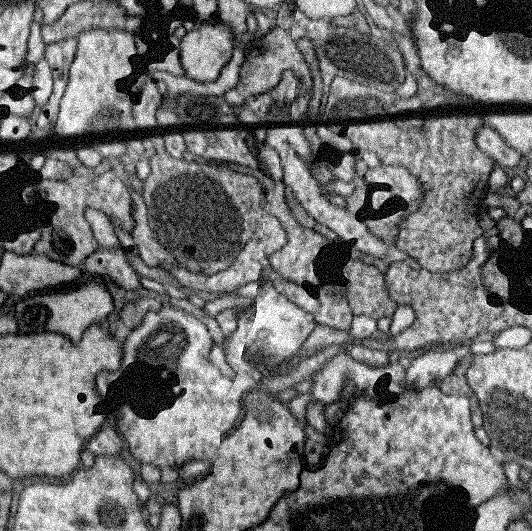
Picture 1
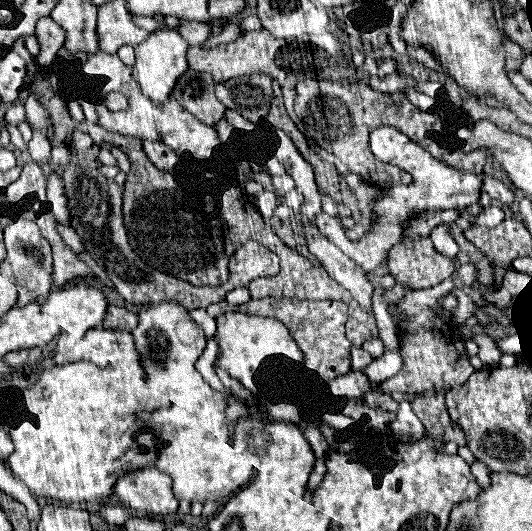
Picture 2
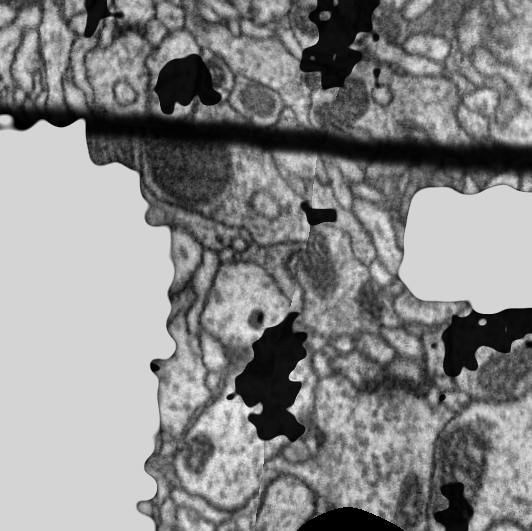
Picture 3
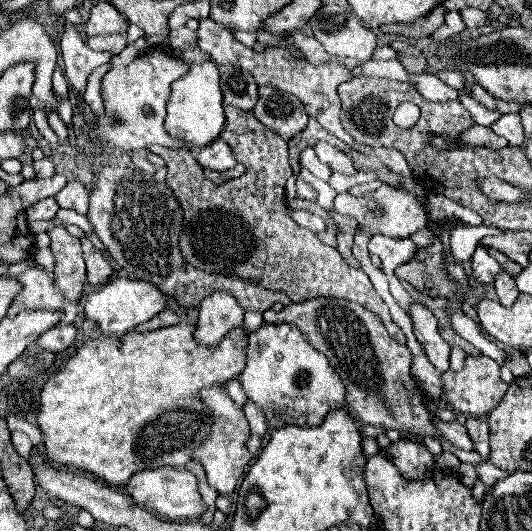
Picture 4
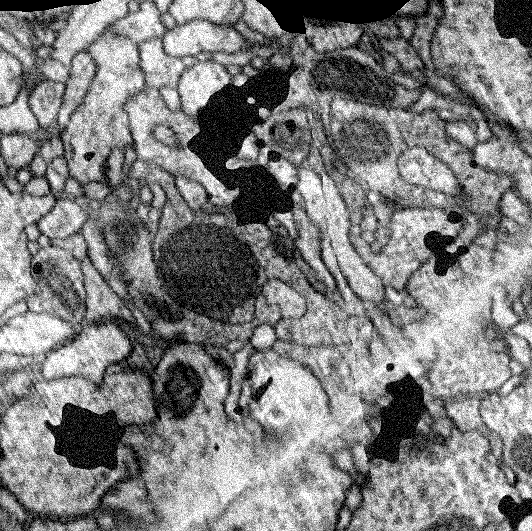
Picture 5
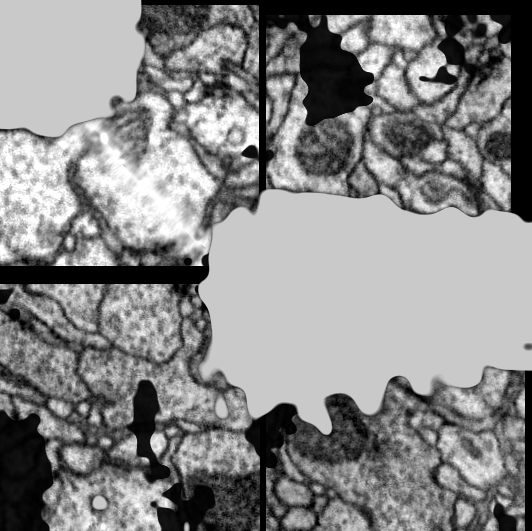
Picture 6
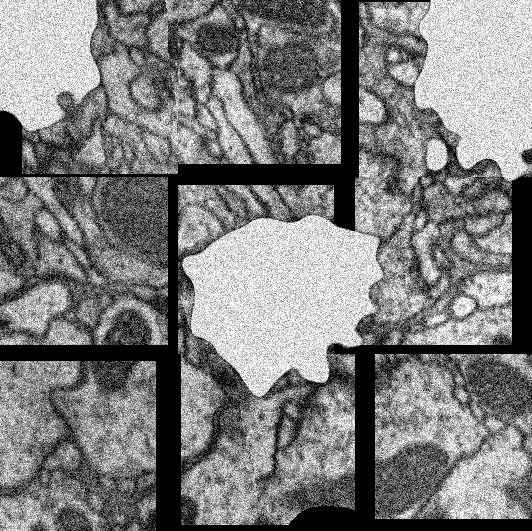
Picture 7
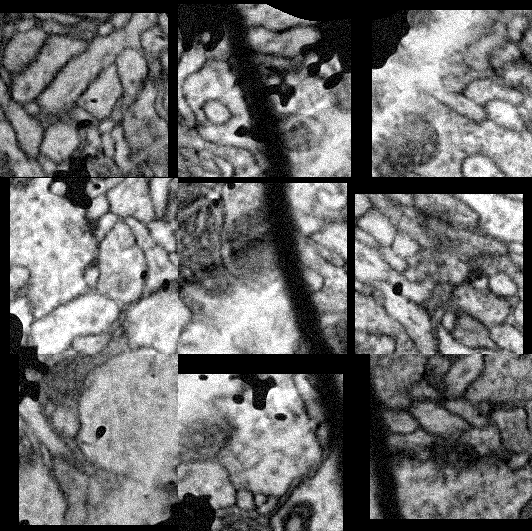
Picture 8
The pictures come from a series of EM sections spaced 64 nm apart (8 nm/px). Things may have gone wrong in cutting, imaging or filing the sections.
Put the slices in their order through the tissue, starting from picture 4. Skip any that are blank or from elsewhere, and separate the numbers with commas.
4, 3, 8, 2, 5, 7, 1, 6

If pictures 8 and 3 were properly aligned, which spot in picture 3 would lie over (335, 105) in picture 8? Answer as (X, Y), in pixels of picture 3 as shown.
(297, 77)

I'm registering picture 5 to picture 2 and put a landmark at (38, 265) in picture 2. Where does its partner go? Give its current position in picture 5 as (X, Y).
(67, 295)

